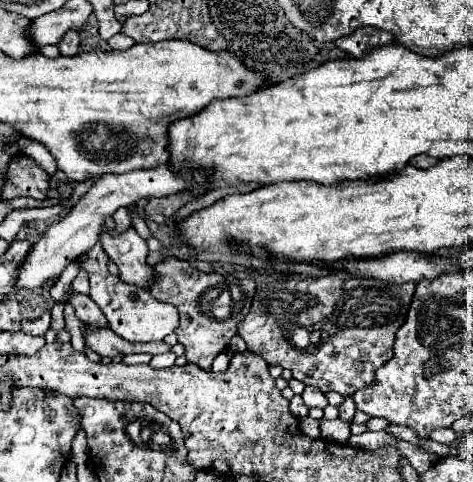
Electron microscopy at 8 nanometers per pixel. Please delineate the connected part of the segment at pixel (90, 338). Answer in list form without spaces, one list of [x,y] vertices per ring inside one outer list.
[[[85,323],[85,345],[99,353],[101,357],[115,357],[115,355],[129,355],[129,353],[165,353],[171,347],[165,343],[129,343],[123,337],[117,337],[109,327],[105,329],[87,329],[89,325]]]

